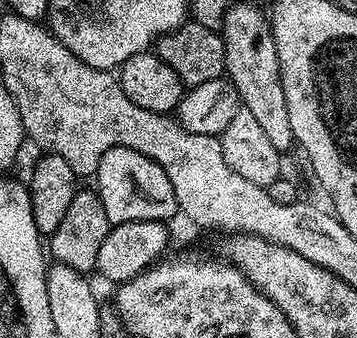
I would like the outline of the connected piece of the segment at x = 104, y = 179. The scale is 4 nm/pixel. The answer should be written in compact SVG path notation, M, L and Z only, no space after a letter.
M116 147L107 149L97 166L95 190L103 201L103 213L107 213L110 224L127 221L169 221L179 208L175 201L175 189L167 181L167 173L151 157L135 149Z

